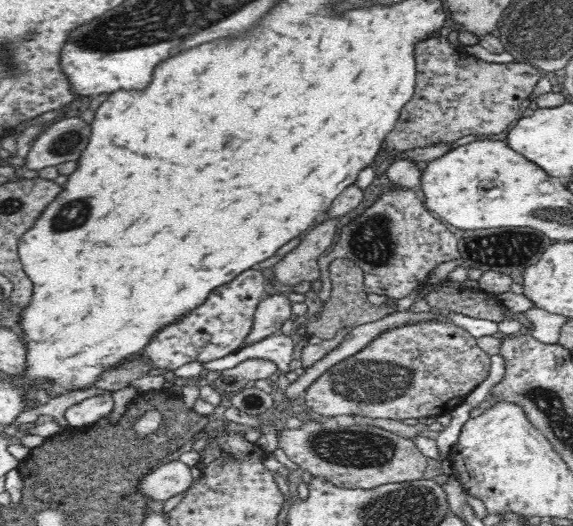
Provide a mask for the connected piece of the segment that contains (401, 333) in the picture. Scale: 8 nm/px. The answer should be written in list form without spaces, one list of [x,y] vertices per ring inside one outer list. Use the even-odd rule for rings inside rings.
[[[422,320],[390,328],[376,336],[360,352],[338,361],[322,373],[303,392],[305,404],[316,414],[322,414],[323,418],[349,414],[402,421],[404,418],[442,416],[457,407],[489,375],[491,356],[476,344],[476,338],[452,320]]]

